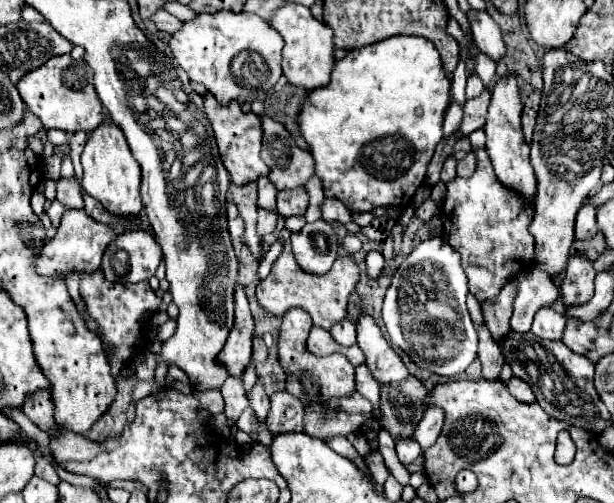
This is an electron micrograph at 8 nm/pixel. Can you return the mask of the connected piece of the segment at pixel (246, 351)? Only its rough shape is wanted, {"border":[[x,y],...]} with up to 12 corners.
{"border":[[236,289],[236,323],[218,355],[242,379],[252,357],[254,321],[244,289]]}

